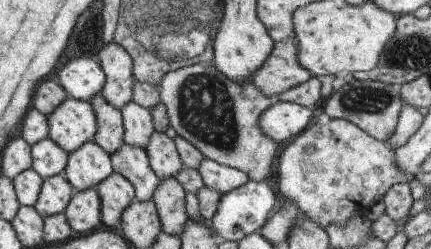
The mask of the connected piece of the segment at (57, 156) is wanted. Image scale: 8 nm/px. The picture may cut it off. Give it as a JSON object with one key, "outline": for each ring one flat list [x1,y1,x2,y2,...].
{"outline":[[48,136,30,146,31,168,44,179,64,169,67,153]]}

